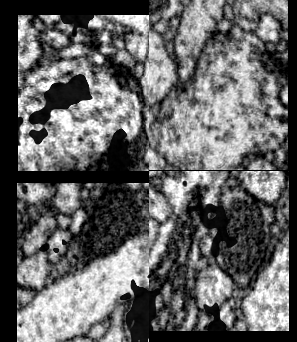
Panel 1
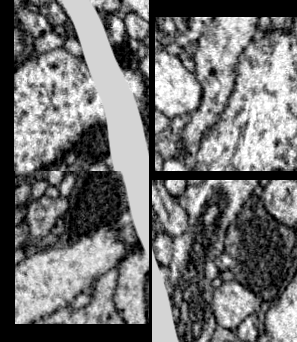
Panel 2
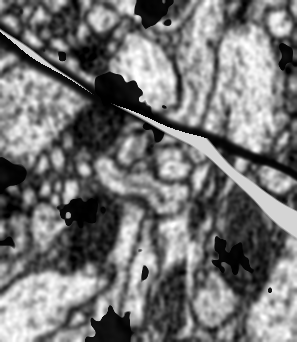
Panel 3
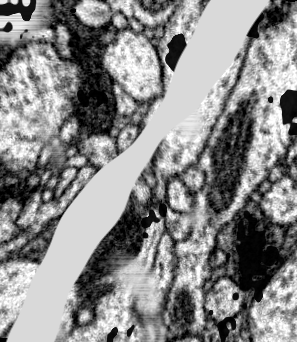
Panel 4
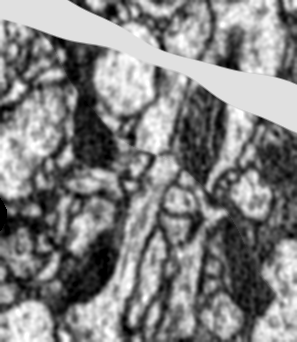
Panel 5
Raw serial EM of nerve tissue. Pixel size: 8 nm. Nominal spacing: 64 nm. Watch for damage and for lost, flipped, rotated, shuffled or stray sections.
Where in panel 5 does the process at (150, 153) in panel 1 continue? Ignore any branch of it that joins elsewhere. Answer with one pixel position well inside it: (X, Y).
(179, 201)

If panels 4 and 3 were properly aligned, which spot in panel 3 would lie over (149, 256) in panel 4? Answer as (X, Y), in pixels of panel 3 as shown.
(127, 246)

